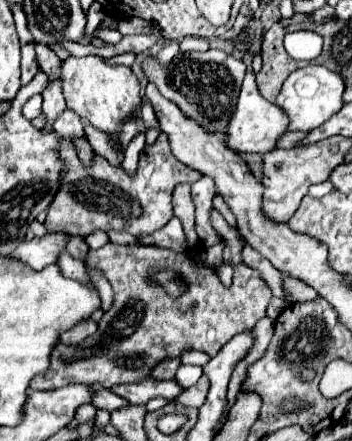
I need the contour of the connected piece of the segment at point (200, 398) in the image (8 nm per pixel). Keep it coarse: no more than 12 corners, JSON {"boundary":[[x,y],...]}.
{"boundary":[[202,376],[197,385],[177,397],[175,405],[199,408],[206,400],[210,384]]}

